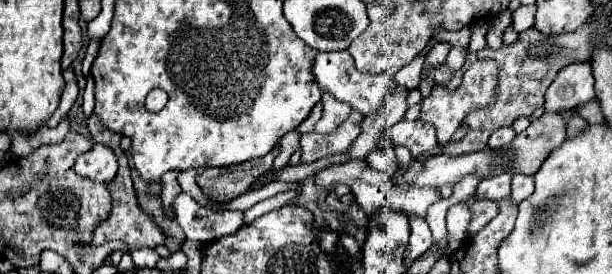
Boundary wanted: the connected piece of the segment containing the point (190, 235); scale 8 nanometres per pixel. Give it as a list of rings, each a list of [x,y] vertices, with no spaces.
[[[179,194],[175,204],[175,218],[187,240],[211,242],[233,234],[243,226],[243,210],[209,210],[201,208],[189,194]]]

